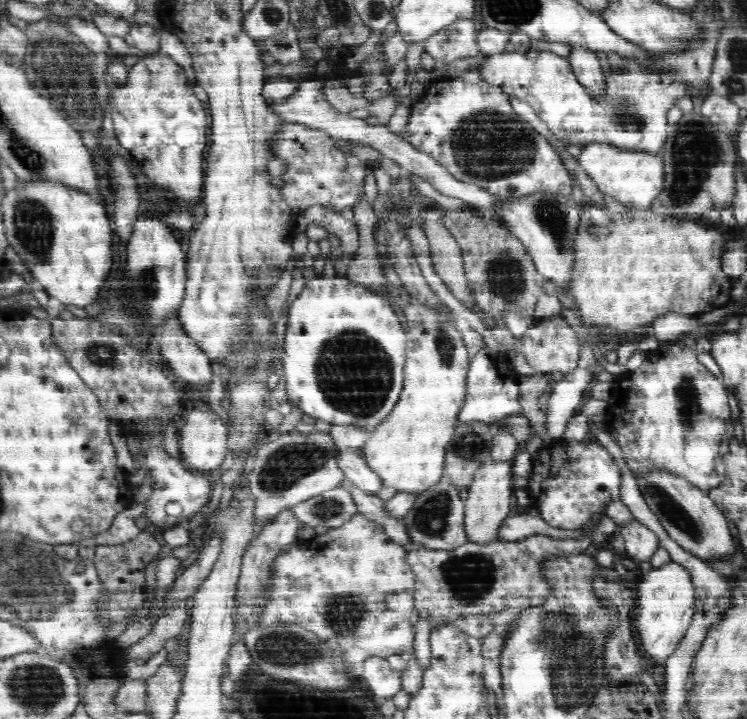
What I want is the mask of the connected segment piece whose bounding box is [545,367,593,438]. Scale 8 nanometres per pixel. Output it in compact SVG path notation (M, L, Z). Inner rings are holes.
M573 368L556 381L547 393L546 427L552 438L563 436L568 421L582 405L584 390L592 386L591 370Z

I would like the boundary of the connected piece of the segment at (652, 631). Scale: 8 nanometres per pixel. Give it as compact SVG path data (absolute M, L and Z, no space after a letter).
M670 561L659 568L652 568L638 584L638 608L636 618L640 618L638 632L646 654L658 664L665 664L668 656L678 648L680 640L690 628L696 612L696 592L690 573L682 565Z

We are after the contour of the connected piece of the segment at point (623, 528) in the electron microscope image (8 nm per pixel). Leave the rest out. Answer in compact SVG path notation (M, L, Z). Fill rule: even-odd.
M636 520L620 525L617 533L625 540L628 557L636 562L650 561L659 547L658 535Z

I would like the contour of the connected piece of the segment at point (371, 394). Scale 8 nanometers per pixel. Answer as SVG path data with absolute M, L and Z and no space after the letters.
M316 276L306 281L289 306L280 360L288 401L302 412L339 425L372 430L400 400L404 388L405 354L408 339L401 320L388 299L345 277Z

